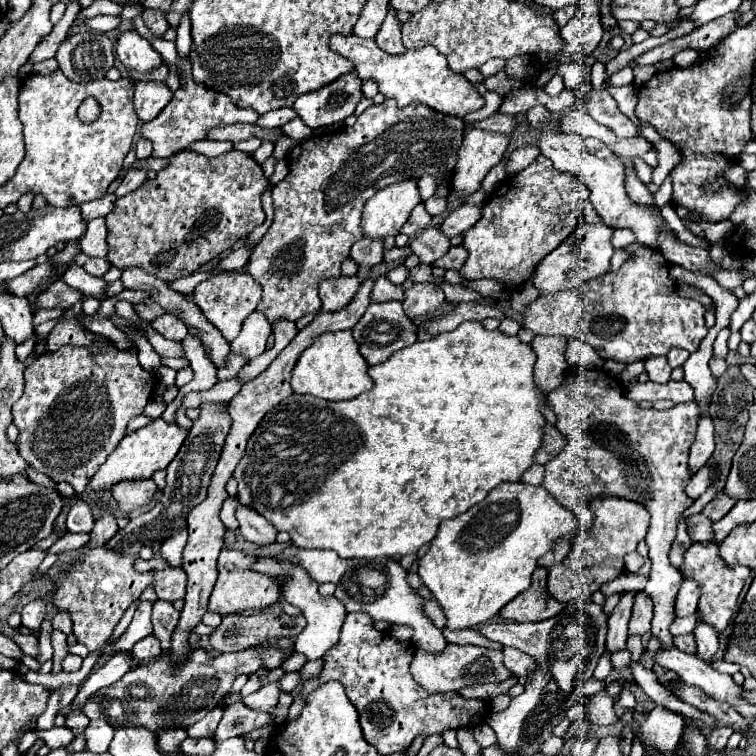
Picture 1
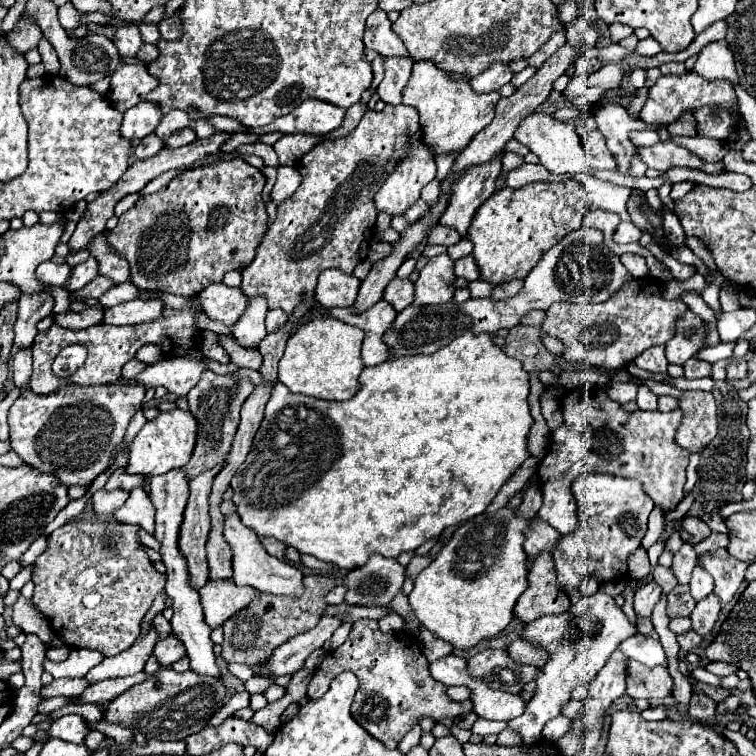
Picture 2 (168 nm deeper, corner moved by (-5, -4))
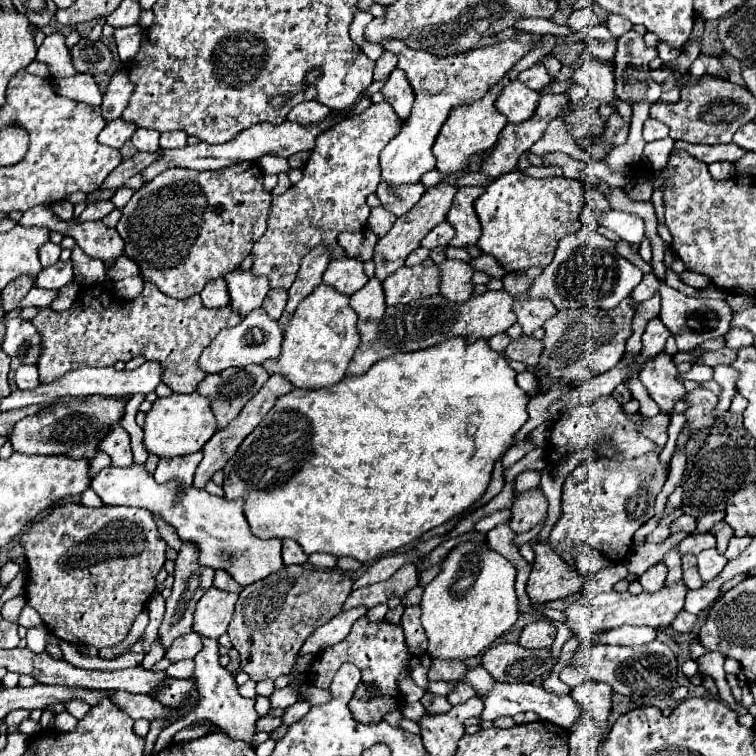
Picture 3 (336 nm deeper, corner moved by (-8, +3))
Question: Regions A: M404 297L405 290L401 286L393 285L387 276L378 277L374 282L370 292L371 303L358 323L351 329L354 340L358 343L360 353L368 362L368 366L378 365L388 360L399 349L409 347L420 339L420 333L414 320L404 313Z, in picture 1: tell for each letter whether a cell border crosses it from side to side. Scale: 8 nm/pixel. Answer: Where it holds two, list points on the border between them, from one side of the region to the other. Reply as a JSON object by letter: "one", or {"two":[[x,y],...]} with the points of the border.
{"A":{"two":[[402,301],[393,299],[385,302],[371,302]]}}

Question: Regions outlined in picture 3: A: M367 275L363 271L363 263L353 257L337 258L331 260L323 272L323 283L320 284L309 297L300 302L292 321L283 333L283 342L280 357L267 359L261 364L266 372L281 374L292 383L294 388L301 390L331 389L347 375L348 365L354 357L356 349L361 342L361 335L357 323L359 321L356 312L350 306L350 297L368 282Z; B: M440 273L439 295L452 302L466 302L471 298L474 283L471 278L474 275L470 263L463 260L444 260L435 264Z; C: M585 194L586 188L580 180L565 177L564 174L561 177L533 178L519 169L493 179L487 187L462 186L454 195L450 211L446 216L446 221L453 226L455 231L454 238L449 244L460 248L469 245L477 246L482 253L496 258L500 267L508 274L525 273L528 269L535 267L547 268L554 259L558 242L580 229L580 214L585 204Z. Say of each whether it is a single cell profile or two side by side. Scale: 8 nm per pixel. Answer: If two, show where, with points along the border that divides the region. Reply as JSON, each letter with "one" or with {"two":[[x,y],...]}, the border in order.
{"A":{"two":[[322,283],[333,287],[349,297]]},"B":"one","C":{"two":[[485,187],[473,203],[475,216],[480,224],[480,234],[475,244]]}}

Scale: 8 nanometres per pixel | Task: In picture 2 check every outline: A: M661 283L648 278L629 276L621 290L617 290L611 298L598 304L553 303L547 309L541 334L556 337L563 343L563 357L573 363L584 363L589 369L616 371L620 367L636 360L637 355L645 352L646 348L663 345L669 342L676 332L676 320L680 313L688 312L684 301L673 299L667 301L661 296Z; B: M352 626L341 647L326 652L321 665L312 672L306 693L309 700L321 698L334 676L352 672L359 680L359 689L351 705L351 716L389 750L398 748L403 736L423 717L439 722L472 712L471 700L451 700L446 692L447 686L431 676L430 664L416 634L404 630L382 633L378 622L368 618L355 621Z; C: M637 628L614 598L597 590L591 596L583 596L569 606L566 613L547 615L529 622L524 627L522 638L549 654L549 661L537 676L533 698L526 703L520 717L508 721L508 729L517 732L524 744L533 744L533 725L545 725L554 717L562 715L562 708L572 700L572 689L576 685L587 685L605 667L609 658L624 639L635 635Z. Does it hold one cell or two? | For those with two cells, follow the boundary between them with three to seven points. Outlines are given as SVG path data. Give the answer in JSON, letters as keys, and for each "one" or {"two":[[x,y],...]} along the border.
{"A":"one","B":"one","C":"one"}

